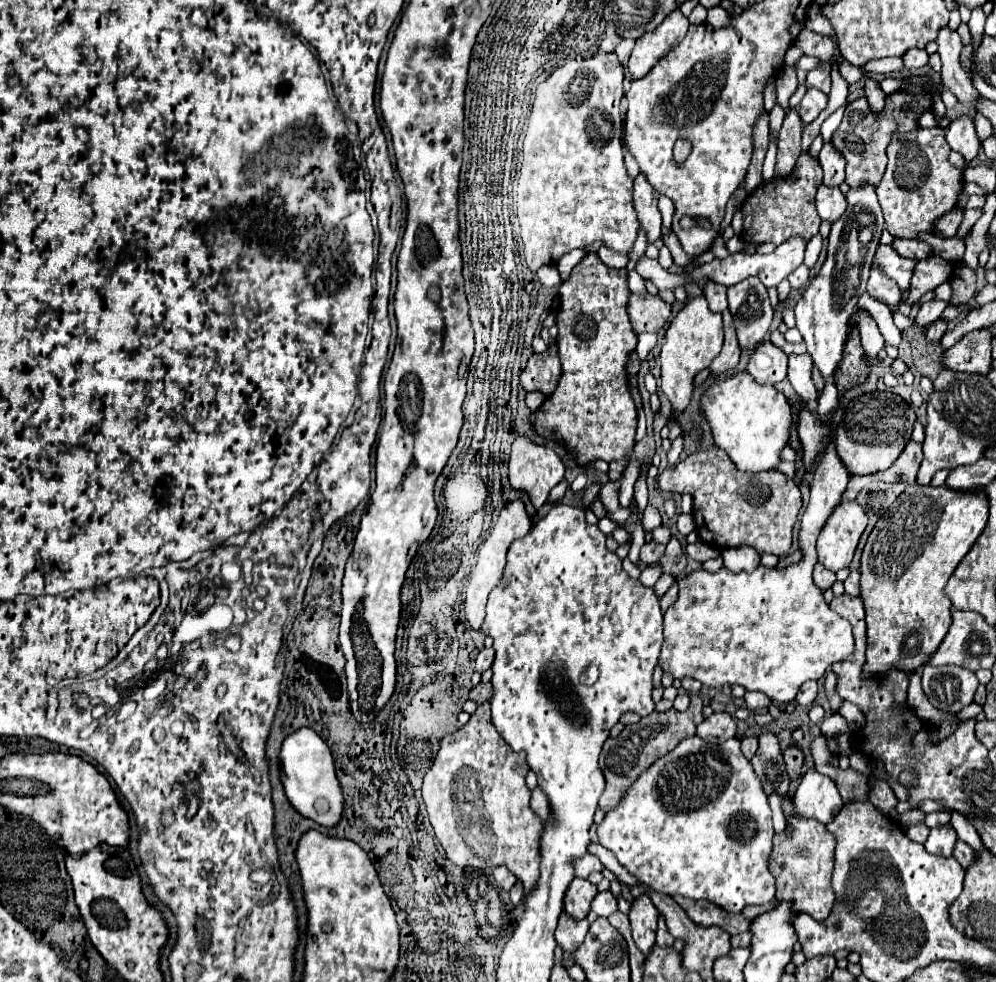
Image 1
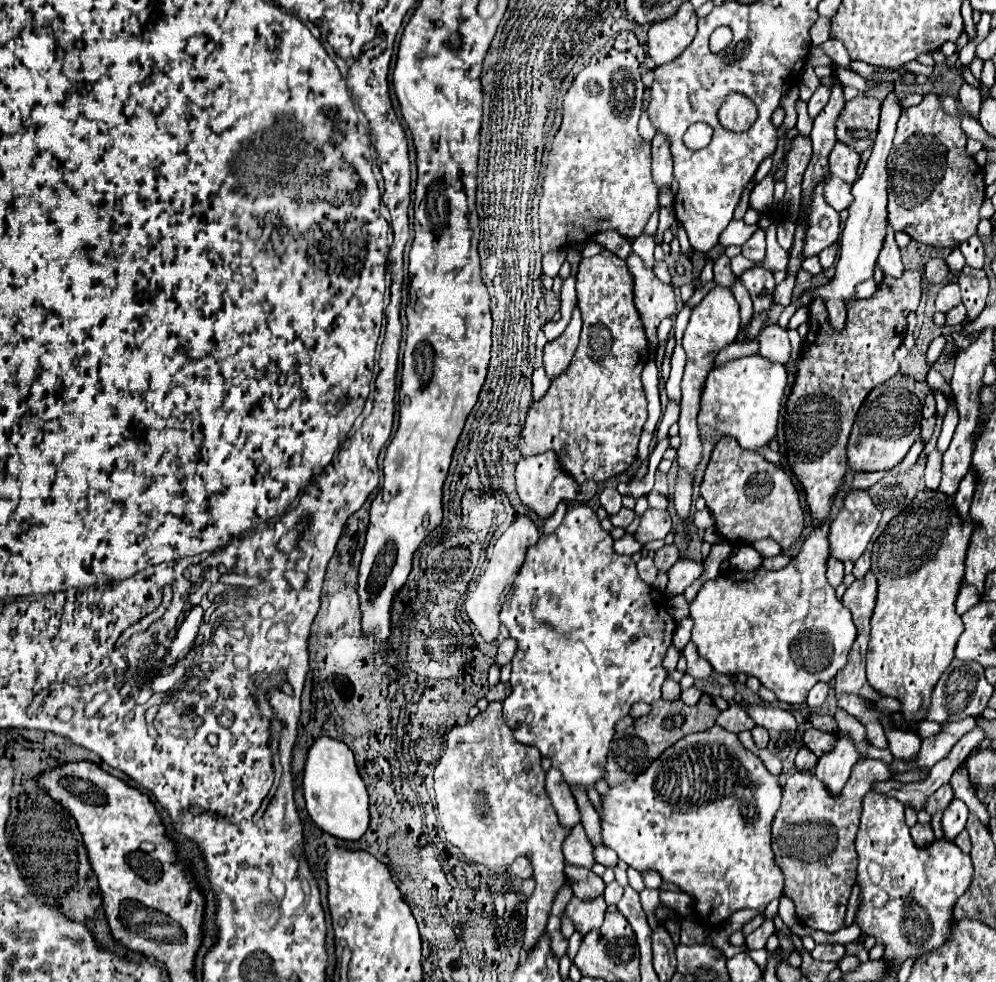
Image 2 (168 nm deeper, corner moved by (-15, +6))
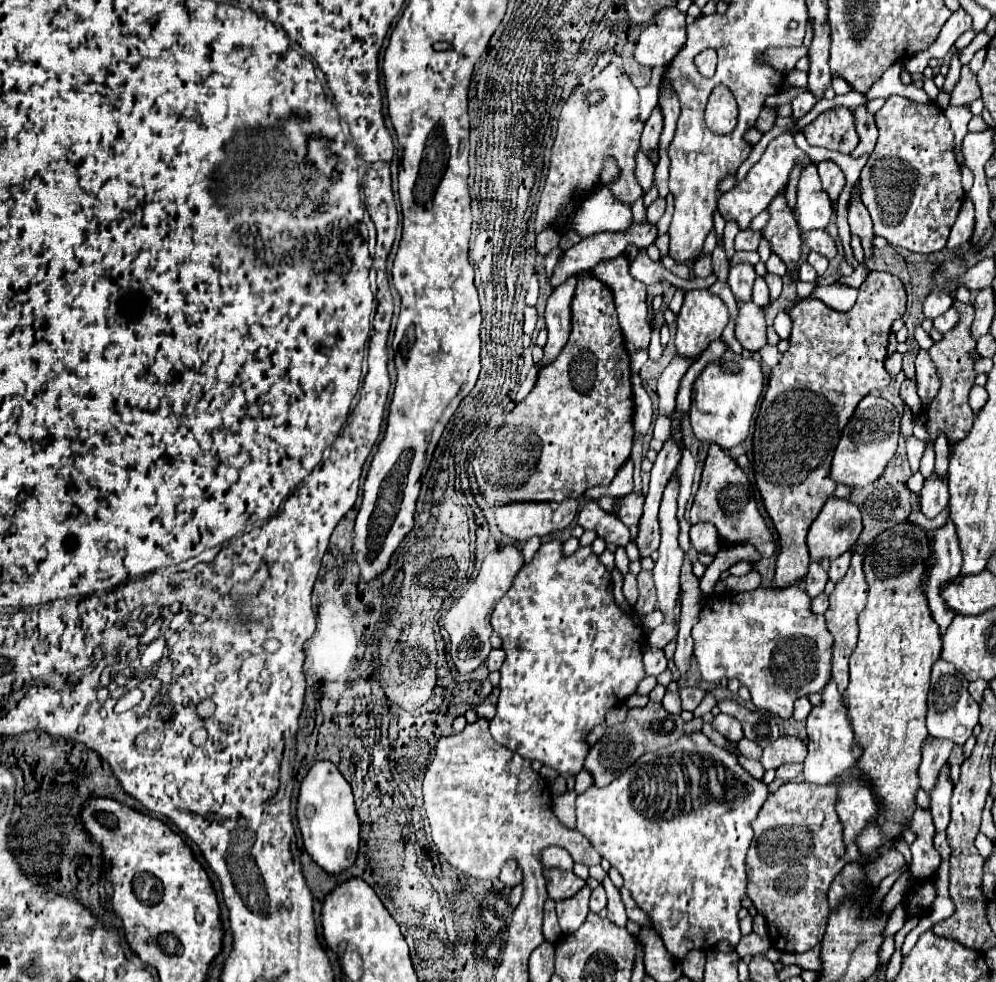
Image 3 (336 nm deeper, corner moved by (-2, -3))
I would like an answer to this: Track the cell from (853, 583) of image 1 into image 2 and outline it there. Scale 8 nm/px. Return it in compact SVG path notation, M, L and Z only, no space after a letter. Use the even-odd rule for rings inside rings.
M866 551L866 553L862 553L862 555L856 559L852 575L854 575L856 579L860 579L860 577L864 577L864 575L868 573L868 569L870 569L870 553Z

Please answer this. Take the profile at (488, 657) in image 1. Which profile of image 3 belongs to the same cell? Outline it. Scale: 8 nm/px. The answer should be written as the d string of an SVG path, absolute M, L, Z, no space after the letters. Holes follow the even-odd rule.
M497 648L497 650L491 650L491 652L489 652L485 666L489 668L489 672L493 672L493 670L499 670L499 668L501 668L503 660L505 660L505 652L503 652L501 648Z

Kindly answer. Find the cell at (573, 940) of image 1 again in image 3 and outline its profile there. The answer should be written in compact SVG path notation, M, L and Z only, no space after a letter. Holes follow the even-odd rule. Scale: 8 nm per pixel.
M589 886L579 890L573 898L557 902L557 918L563 934L573 934L585 922L589 914Z

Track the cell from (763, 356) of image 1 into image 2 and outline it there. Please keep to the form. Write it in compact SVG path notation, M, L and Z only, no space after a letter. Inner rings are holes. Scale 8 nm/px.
M778 323L774 325L766 325L762 329L762 333L758 335L758 343L760 343L760 355L776 361L776 363L788 363L790 359L790 341L786 335L786 329L782 329Z

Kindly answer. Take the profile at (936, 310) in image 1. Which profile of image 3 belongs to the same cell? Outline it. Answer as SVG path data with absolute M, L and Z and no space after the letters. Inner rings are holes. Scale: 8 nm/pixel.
M933 290L927 294L925 302L923 302L923 314L925 318L937 318L941 316L943 312L947 312L951 308L951 296L947 292L941 292L941 290Z

